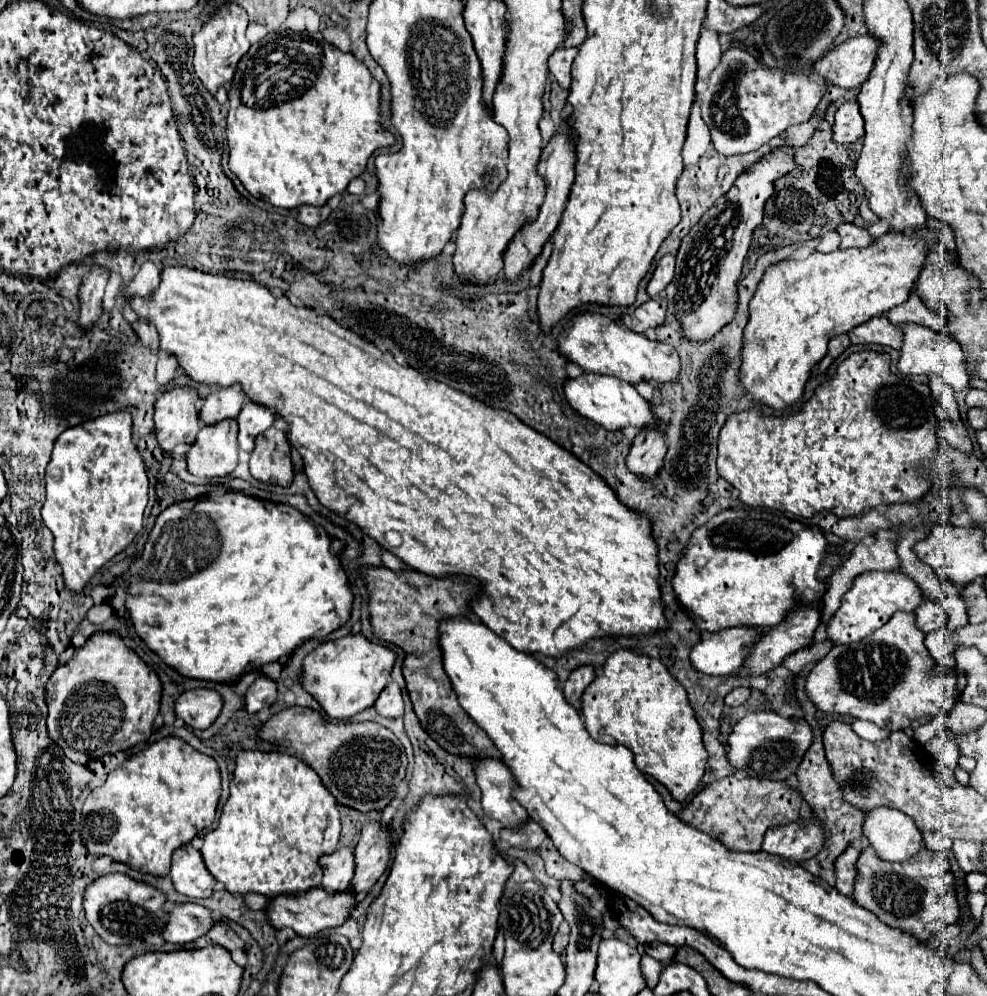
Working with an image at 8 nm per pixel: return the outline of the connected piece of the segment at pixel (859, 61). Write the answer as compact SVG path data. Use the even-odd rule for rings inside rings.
M859 35L835 45L813 65L813 69L829 83L843 89L859 87L867 81L881 41L873 35Z

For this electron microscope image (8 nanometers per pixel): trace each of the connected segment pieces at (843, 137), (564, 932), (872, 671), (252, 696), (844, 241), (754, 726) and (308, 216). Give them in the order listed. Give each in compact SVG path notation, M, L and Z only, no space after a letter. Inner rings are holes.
M847 101L837 109L831 131L833 131L833 141L841 145L863 139L863 117L855 101Z
M563 921L559 925L559 931L553 937L553 951L561 955L565 951L565 947L567 947L567 941L569 941L569 925Z
M901 611L869 637L851 645L835 645L807 675L809 701L821 713L871 721L889 731L907 729L913 719L923 715L937 717L939 709L953 705L957 677L953 671L945 677L929 677L935 661L925 649L923 637L913 613ZM945 685L953 685L953 691Z
M261 675L245 693L245 709L247 713L257 713L263 707L271 705L275 699L277 699L277 683Z
M841 223L835 229L841 237L841 247L865 247L871 241L871 235L867 233L867 229L857 227L853 223Z
M773 711L749 713L733 725L733 731L727 739L727 757L737 771L747 771L749 777L785 781L797 771L811 741L813 733L807 721L795 723L793 719L781 717Z
M303 205L299 207L299 223L307 225L307 227L317 227L319 223L323 223L331 213L329 205L323 207L313 207L313 205Z

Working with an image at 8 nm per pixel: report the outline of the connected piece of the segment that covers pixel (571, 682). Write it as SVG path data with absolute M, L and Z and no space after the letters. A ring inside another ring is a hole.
M579 665L571 675L569 675L569 679L565 681L565 687L563 687L563 691L565 691L565 697L567 697L567 701L575 707L575 709L579 709L581 711L581 695L583 695L583 691L587 689L587 685L591 683L595 679L595 667L593 665Z

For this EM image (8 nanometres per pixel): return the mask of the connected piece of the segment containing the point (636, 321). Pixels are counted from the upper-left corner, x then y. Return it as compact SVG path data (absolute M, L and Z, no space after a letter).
M649 299L647 303L639 305L631 315L625 315L623 325L627 325L631 331L643 335L647 329L655 329L655 327L663 325L665 317L667 317L667 301Z

